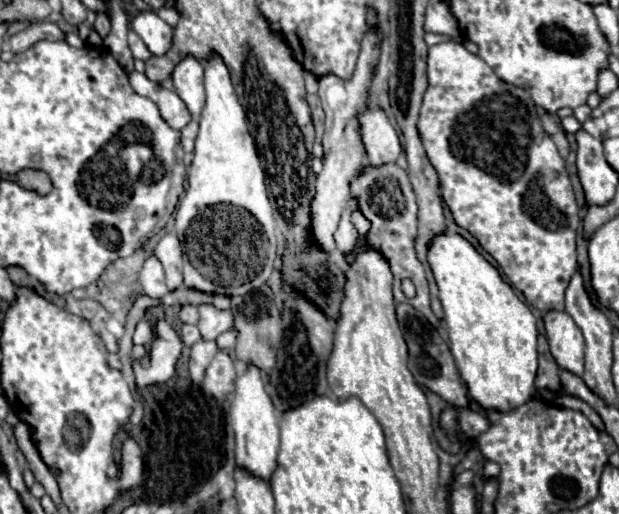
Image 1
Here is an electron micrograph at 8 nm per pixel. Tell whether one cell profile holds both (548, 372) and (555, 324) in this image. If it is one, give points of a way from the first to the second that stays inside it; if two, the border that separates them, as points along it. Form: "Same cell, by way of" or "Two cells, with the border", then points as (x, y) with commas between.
Two cells, with the border (543, 331), (547, 336), (550, 352), (561, 369)

